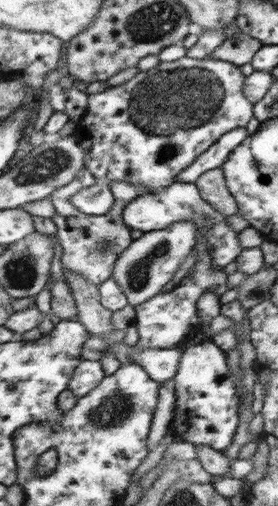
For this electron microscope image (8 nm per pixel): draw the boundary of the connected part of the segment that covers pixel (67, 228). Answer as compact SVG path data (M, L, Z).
M85 168L74 180L58 188L52 194L51 199L56 206L57 219L54 220L54 224L58 228L58 240L63 248L61 262L64 268L82 274L100 286L100 284L112 278L118 256L124 253L134 241L133 236L131 236L133 229L125 225L125 221L123 221L123 209L132 200L145 194L146 188L140 186L140 184L114 180L111 188L115 195L113 208L107 214L99 216L82 213L72 203L72 198L95 182L96 178L94 178L92 172Z

